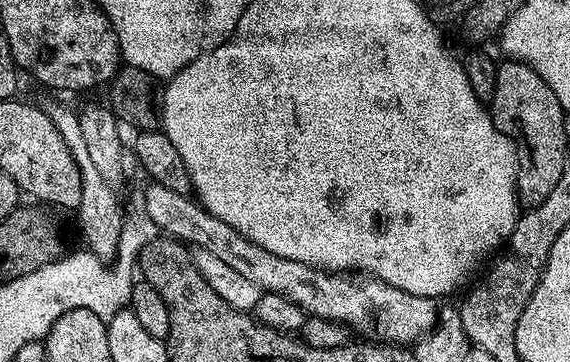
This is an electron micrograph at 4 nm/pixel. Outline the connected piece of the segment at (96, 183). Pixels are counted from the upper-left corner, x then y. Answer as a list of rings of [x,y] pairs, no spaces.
[[[63,103],[46,104],[45,110],[49,121],[57,125],[57,133],[65,141],[77,169],[81,173],[81,201],[77,208],[79,214],[79,231],[83,234],[86,250],[91,251],[97,258],[104,261],[114,260],[119,254],[119,242],[121,241],[121,229],[125,222],[123,207],[119,204],[116,188],[109,186],[105,177],[97,173],[97,168],[93,166],[92,159],[85,145],[85,137],[81,133],[78,114],[74,110],[70,111]]]

